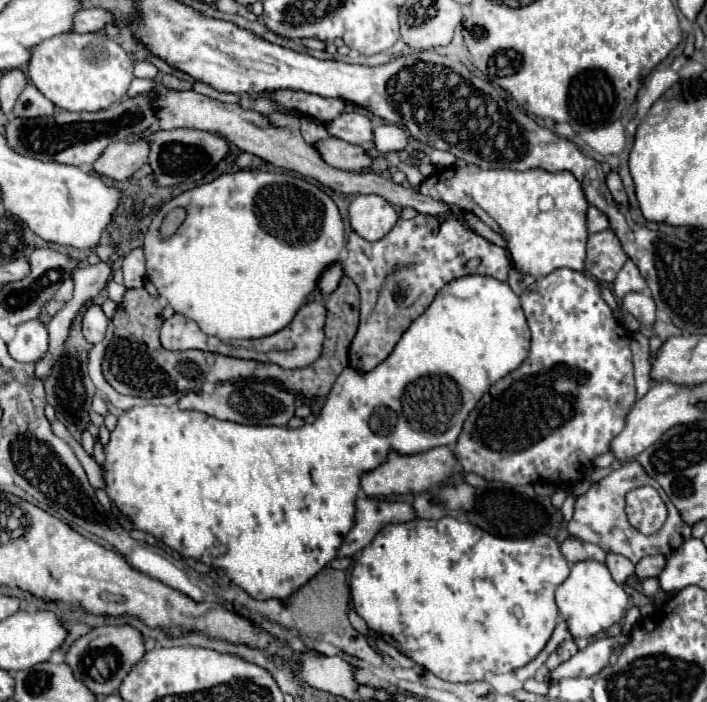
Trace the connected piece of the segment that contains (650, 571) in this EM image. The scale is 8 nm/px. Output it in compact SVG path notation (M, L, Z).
M654 555L654 557L644 557L636 563L636 575L640 579L646 579L646 577L656 577L666 565L666 557L664 555Z

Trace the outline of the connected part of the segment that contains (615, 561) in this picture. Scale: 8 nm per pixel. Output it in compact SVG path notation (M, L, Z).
M606 553L606 567L610 569L612 579L620 585L624 585L624 581L634 573L634 563L618 553Z

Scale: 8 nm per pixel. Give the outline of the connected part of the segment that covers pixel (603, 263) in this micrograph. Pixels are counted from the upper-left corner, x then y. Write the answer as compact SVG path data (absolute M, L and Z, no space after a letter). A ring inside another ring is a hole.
M606 229L600 233L592 233L586 245L586 267L584 271L598 279L600 283L612 283L616 273L624 267L628 255L622 251L618 237L614 231Z

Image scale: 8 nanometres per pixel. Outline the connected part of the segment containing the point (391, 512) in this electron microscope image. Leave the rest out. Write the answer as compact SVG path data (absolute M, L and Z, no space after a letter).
M364 497L356 499L354 527L346 535L338 557L350 557L366 547L374 535L388 523L406 523L416 519L414 507L406 501L390 501L384 497Z

